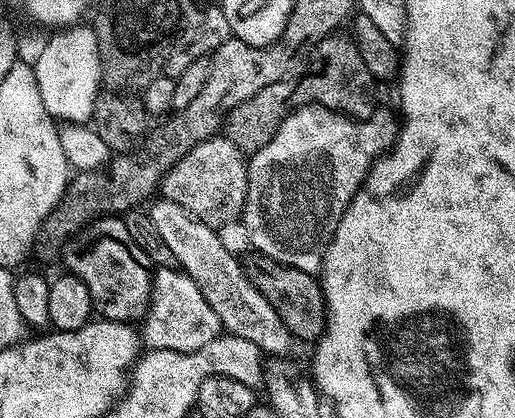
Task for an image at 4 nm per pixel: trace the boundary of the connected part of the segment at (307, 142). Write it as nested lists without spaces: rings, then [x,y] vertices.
[[[309,103],[291,110],[281,121],[272,138],[264,144],[255,153],[251,154],[248,161],[248,186],[246,187],[246,203],[244,204],[244,212],[242,214],[242,226],[248,232],[248,241],[252,244],[251,248],[257,253],[265,253],[270,259],[281,261],[283,265],[293,265],[302,271],[315,274],[320,268],[322,254],[329,241],[332,240],[334,231],[338,227],[338,223],[342,219],[342,215],[348,210],[348,204],[352,201],[352,196],[358,192],[361,185],[364,184],[372,162],[377,160],[395,142],[398,136],[397,122],[384,121],[381,125],[375,125],[374,122],[360,121],[364,119],[353,119],[351,116],[345,115],[335,109],[328,109],[325,105]]]

